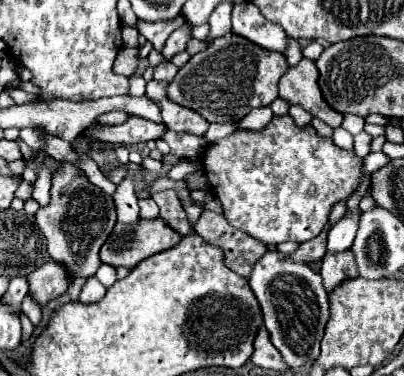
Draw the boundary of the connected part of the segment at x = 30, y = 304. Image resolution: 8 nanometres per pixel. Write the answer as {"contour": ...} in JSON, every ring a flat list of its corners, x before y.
{"contour":[[28,294,28,296,24,298,24,302,22,302,22,312,30,318,30,322,32,322,34,326,38,326,38,324,42,322,42,312,40,312,38,304,32,300,30,294]]}

